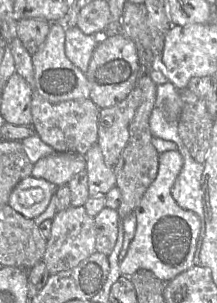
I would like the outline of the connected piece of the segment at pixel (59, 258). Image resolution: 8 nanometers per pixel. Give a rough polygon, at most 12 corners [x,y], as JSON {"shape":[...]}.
{"shape":[[84,206],[57,212],[43,261],[51,274],[96,252]]}

